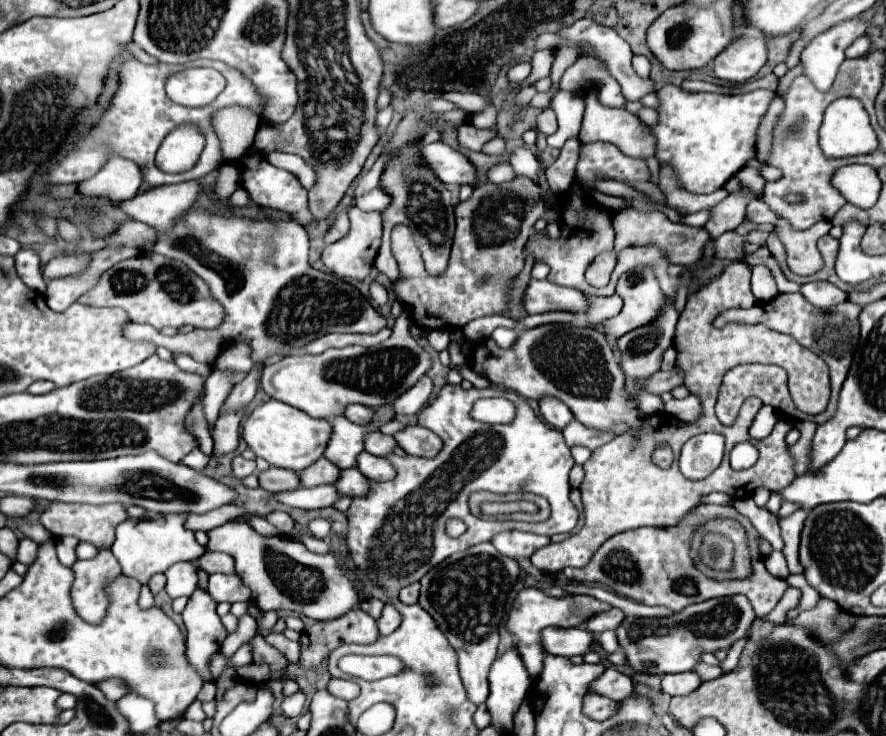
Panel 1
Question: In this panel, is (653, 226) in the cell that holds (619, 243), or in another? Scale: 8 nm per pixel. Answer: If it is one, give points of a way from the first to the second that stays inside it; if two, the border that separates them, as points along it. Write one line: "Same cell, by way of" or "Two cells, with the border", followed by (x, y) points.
Same cell, by way of (636, 230)

